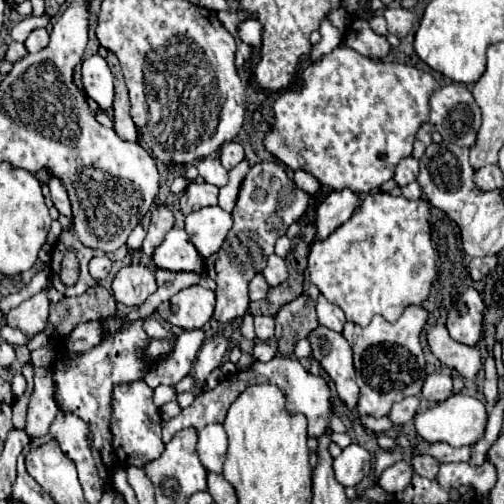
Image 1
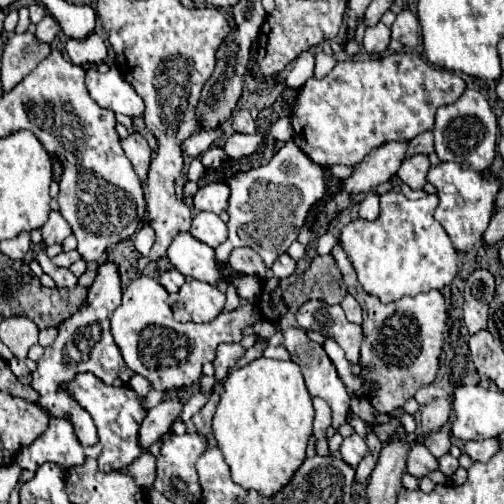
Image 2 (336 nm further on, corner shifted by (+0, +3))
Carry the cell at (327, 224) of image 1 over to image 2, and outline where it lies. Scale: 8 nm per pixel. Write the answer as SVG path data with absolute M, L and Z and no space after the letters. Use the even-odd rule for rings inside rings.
M385 142L383 146L375 148L359 166L351 178L343 182L349 194L361 194L373 190L377 184L387 182L393 178L405 158L407 142Z

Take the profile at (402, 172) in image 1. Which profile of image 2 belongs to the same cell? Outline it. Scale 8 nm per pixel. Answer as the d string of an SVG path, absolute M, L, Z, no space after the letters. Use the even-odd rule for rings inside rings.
M419 154L419 156L413 156L413 158L407 158L403 160L397 176L403 184L407 184L411 190L421 190L427 182L427 172L429 172L431 164L429 164L429 158L425 154Z

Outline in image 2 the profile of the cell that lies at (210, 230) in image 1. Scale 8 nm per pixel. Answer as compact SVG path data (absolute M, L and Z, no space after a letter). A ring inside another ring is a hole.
M199 212L193 218L189 234L193 238L197 238L199 242L211 246L211 248L217 248L221 242L227 240L227 226L217 214L213 214L213 212Z

